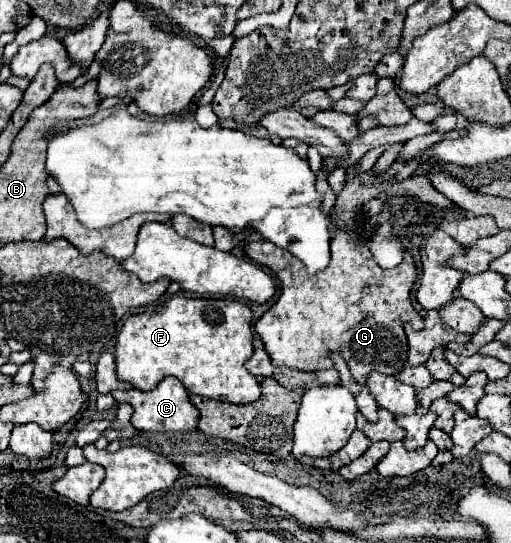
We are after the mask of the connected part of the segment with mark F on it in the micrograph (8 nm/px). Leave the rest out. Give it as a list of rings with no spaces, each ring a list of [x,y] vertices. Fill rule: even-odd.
[[[179,295],[157,313],[135,313],[117,335],[117,375],[139,391],[149,391],[173,375],[193,395],[237,405],[253,403],[261,395],[261,385],[245,369],[245,361],[253,355],[251,317],[251,309],[241,301]]]

